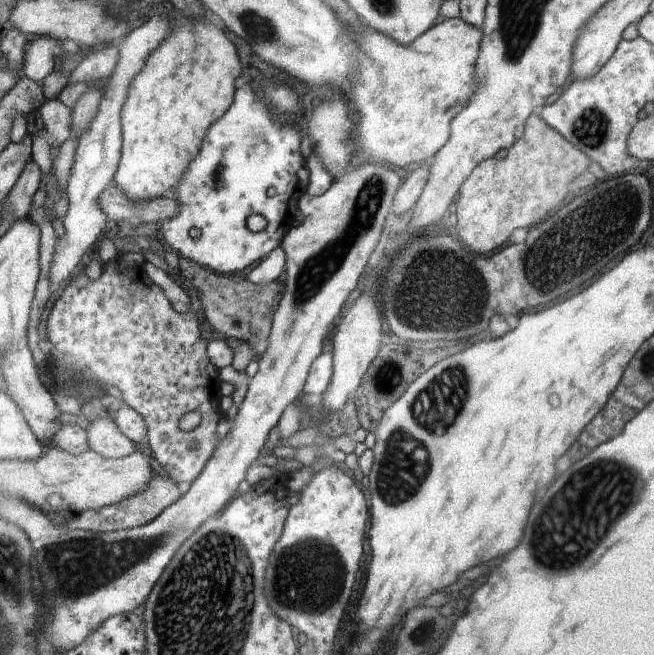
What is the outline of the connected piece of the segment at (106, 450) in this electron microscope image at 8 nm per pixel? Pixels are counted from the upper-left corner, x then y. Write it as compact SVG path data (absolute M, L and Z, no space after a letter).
M105 410L99 420L94 420L85 429L90 451L106 458L126 458L136 452L136 445L128 440Z

